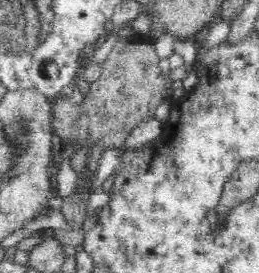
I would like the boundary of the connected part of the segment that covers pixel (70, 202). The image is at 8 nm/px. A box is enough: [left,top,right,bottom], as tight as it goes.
[61,162,93,229]

